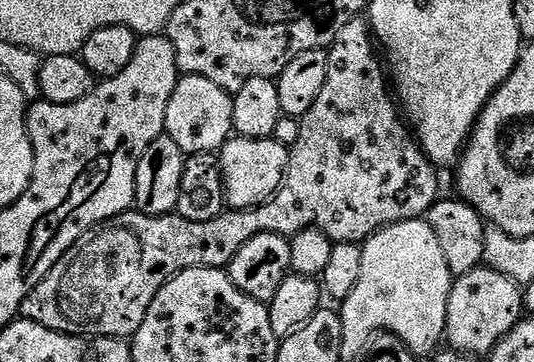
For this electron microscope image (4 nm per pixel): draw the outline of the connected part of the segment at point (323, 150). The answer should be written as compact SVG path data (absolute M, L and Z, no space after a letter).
M366 17L349 20L345 28L337 32L327 50L329 76L325 76L321 96L313 100L313 108L309 108L304 118L298 119L299 135L295 143L290 143L283 183L269 202L256 206L254 210L227 208L205 223L193 223L177 213L165 216L145 216L138 212L118 214L85 232L81 240L77 240L77 244L73 244L73 248L69 248L69 252L57 260L55 267L35 285L33 292L25 296L21 307L22 317L62 334L74 334L76 338L127 340L137 332L137 328L141 328L141 320L145 320L149 304L153 304L157 292L161 292L168 280L177 277L183 270L198 266L208 266L214 270L226 268L233 256L241 252L241 247L253 240L253 236L290 236L303 230L316 229L329 236L332 243L362 244L384 226L423 218L440 197L439 178L435 175L438 173L405 125L400 107L389 89L384 63L375 59L375 50L377 54Z

